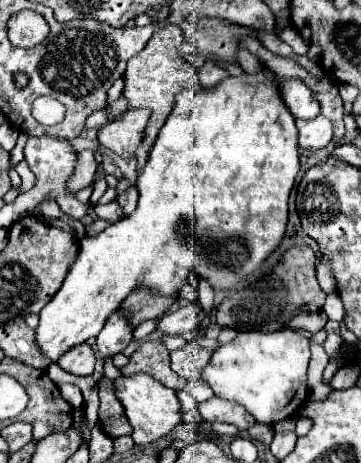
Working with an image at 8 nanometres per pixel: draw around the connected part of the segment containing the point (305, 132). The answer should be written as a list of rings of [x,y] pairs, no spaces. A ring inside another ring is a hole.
[[[325,116],[313,120],[297,120],[299,128],[299,146],[307,150],[319,150],[329,146],[333,138],[333,124]]]

